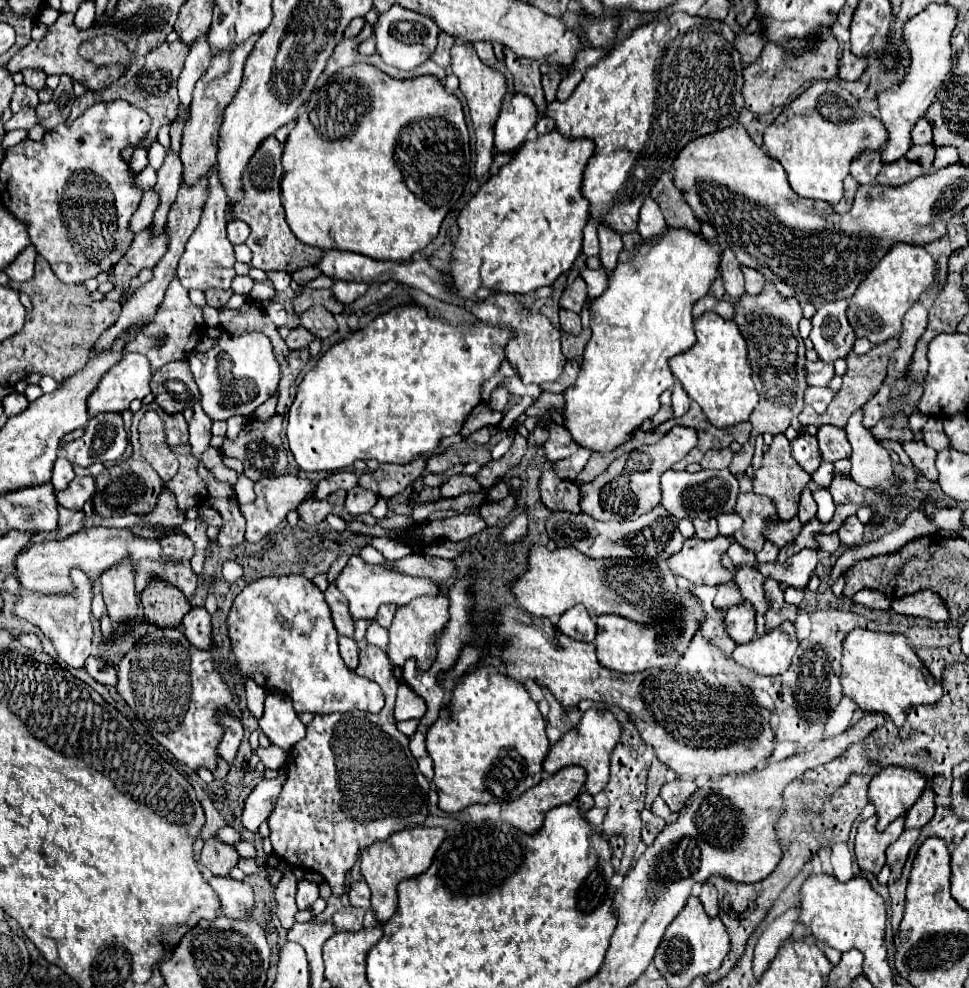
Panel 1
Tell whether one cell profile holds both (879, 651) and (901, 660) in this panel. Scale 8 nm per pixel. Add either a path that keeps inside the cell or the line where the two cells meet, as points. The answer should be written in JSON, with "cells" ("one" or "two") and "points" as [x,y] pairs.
{"cells":"one","points":[[890,658]]}

